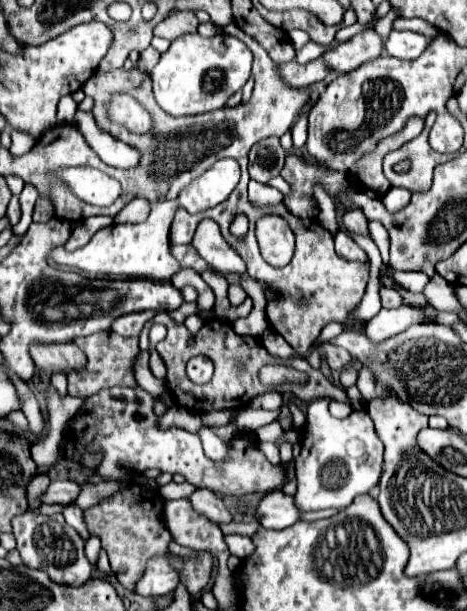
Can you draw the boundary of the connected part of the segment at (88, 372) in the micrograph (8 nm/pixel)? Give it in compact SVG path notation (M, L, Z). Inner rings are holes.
M103 331L103 333L93 333L91 337L77 337L75 343L83 353L87 355L87 363L79 369L71 369L67 373L67 393L73 397L89 397L91 393L97 393L99 389L107 387L137 387L135 377L133 377L133 359L139 353L137 339L133 337L121 337L115 331Z

